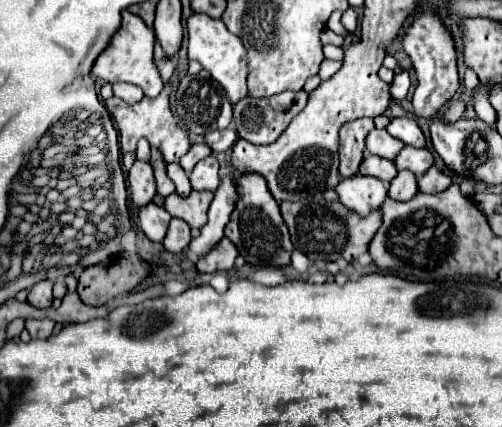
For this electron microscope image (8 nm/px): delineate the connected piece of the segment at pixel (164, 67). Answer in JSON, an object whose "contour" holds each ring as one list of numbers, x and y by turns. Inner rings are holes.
{"contour":[[155,44,155,56,153,56,153,60,155,60,155,64,157,64,157,70,159,70,163,82,169,82,173,70,175,70,175,66,177,66,177,58,169,58,169,56,163,52,163,48,161,48,159,44]]}

